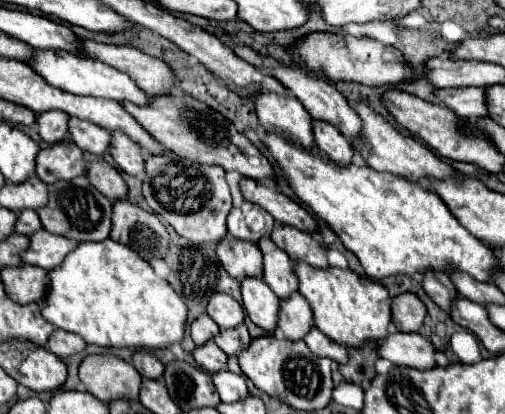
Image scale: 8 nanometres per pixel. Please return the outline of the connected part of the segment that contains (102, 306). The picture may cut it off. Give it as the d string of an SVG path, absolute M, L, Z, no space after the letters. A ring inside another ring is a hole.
M105 239L99 243L81 243L75 251L71 251L59 269L49 271L49 291L41 303L43 317L63 329L67 333L75 333L83 337L87 343L99 347L115 347L115 349L167 349L173 343L181 343L187 327L187 305L173 287L155 275L153 267L143 261L129 247L115 243L113 239Z

